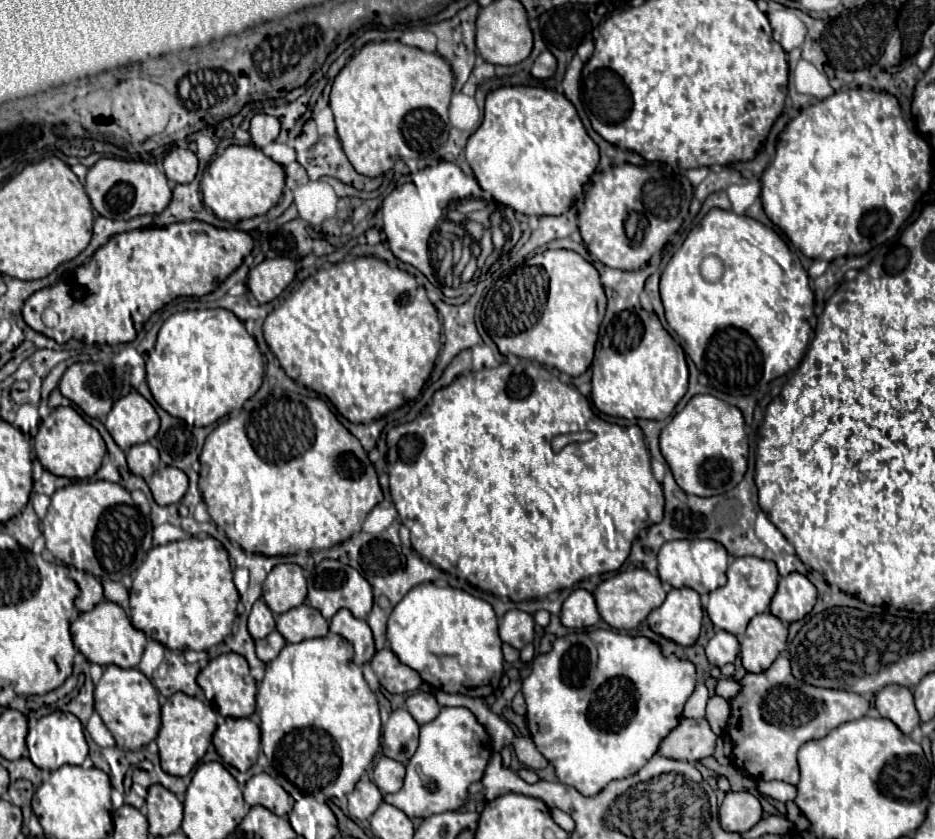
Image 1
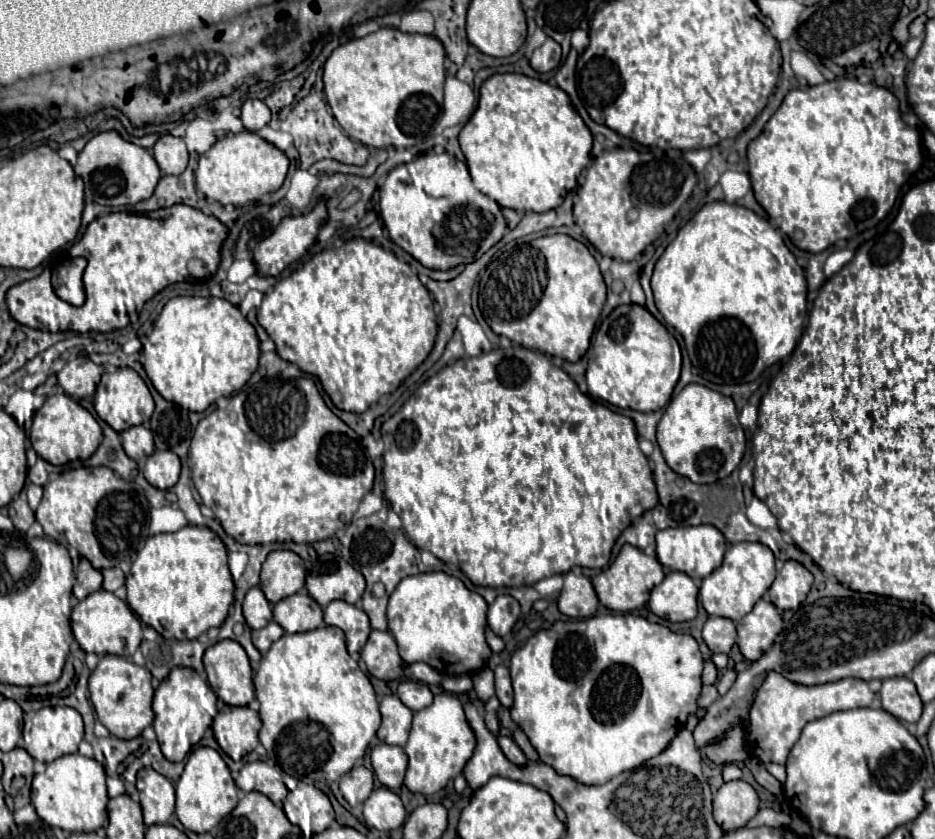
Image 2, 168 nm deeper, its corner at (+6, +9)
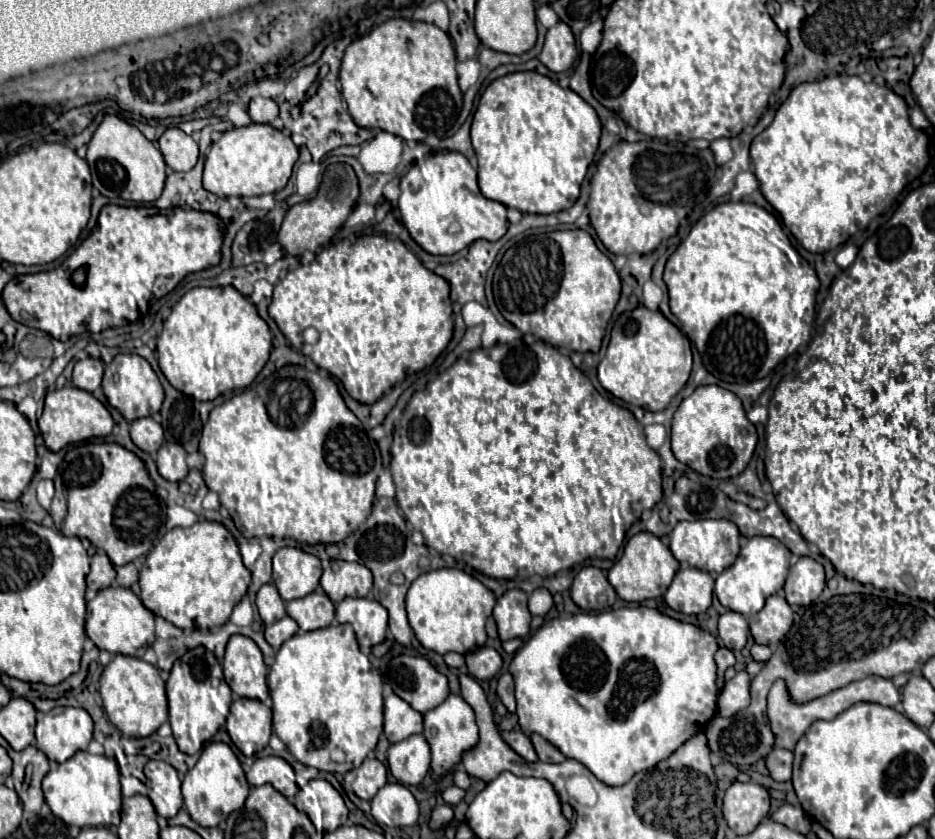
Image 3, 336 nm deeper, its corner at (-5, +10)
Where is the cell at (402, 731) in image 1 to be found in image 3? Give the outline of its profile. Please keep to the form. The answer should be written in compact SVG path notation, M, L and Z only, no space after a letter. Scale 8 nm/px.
M396 694L384 700L384 734L390 744L402 742L412 734L422 732L422 714Z

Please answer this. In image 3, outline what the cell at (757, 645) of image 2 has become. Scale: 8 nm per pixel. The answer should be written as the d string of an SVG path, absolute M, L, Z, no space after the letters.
M772 594L766 600L764 608L748 618L748 626L756 644L768 644L768 646L776 646L780 638L784 638L784 634L790 630L793 622L793 611L788 606L786 598L780 594Z

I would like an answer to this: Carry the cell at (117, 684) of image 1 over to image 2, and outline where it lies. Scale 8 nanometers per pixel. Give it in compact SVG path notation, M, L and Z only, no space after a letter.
M105 655L93 669L88 680L88 689L96 716L109 729L111 735L119 739L133 739L153 723L151 701L155 690L151 685L151 675L145 667L139 667L133 661L117 655Z

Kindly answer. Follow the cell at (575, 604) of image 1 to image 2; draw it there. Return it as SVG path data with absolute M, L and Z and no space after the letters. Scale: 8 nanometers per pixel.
M567 573L557 605L563 615L573 619L583 619L583 617L591 617L597 611L599 599L587 577Z

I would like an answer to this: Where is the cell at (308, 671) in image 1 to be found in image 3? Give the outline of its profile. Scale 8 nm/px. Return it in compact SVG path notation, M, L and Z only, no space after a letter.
M336 624L312 632L298 632L278 650L268 674L272 696L274 732L288 746L294 758L320 772L346 774L374 750L382 732L382 678L364 655L350 624Z

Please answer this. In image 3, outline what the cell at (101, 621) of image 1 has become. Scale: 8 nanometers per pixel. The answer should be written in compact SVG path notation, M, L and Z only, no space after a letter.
M108 586L102 588L96 598L88 602L86 634L100 650L142 658L146 648L154 642L154 614L140 602L140 598L130 588Z

